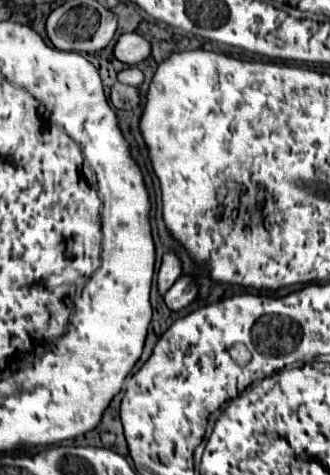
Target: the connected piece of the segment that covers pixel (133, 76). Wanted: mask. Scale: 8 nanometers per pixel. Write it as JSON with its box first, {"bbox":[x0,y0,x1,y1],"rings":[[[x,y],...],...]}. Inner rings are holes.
{"bbox":[118,67,144,85],"rings":[[[126,67],[118,73],[118,81],[128,83],[128,85],[142,85],[144,83],[144,73],[138,67]]]}

